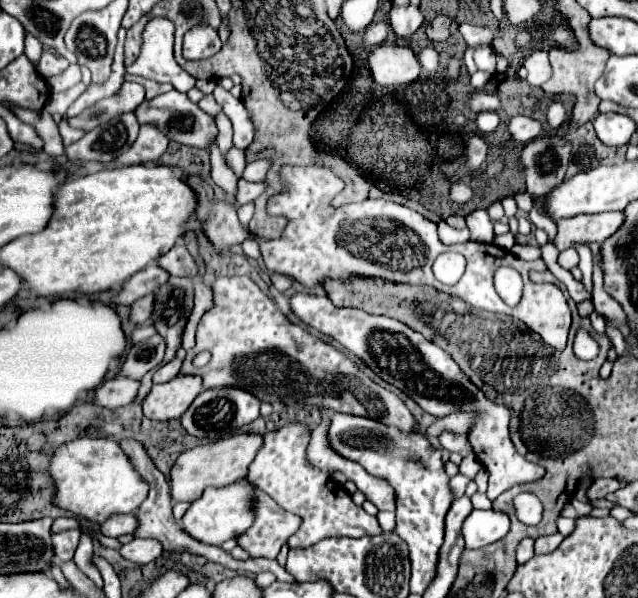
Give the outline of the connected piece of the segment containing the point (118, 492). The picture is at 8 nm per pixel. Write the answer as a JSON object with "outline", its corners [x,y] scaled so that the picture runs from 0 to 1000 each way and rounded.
{"outline":[[[118,734],[96,744],[83,768],[77,791],[86,804],[86,841],[114,861],[136,868],[143,878],[161,875],[174,858],[215,858],[227,834],[230,814],[205,781],[187,741],[174,734]]]}

